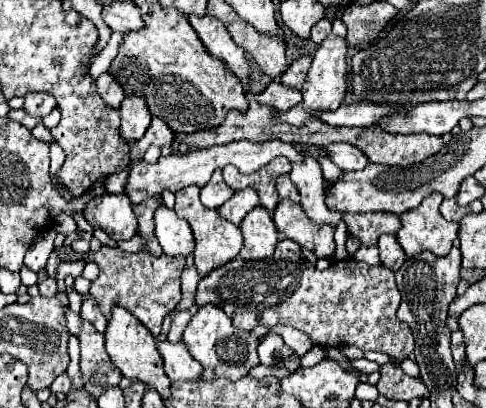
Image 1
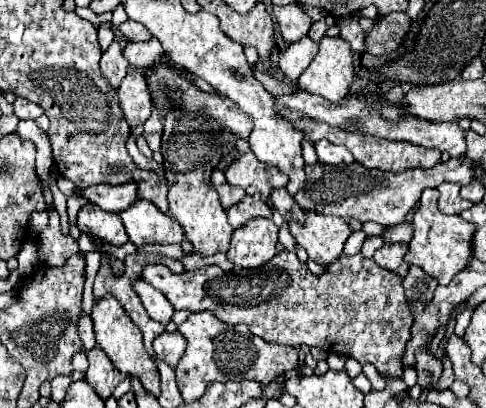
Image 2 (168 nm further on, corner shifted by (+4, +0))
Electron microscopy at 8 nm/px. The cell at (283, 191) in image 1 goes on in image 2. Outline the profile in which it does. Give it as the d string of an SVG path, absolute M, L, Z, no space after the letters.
M276 188L276 190L272 190L270 200L272 200L272 204L276 206L276 210L278 210L282 216L286 216L286 214L294 208L294 198L286 192L286 188Z

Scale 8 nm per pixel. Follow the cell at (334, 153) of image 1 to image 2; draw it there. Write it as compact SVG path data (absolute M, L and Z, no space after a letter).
M318 140L314 142L314 148L316 148L316 154L318 154L318 160L322 164L352 164L354 158L352 154L344 148L344 146L336 146L336 144L330 144L328 140Z

